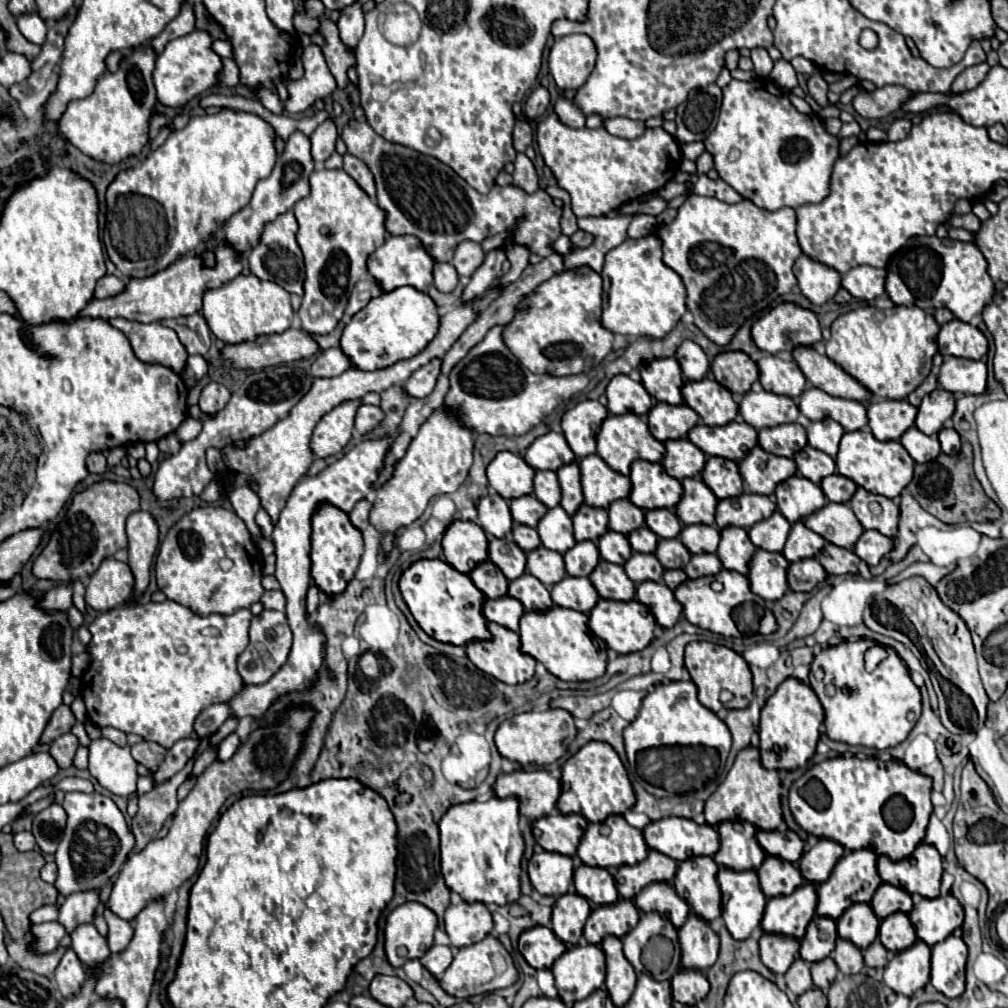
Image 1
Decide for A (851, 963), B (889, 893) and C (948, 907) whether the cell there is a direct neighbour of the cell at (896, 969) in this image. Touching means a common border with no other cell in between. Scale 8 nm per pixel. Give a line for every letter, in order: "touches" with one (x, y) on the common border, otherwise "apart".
A: apart
B: apart
C: touches (924, 941)

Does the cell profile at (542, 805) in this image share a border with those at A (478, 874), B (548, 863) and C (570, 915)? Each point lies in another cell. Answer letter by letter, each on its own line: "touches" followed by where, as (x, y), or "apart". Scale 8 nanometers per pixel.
A: touches (510, 797)
B: apart
C: apart

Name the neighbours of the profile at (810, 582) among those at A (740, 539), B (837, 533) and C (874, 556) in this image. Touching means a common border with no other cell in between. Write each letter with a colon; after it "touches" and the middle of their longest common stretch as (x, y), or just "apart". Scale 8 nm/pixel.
A: apart
B: apart
C: apart

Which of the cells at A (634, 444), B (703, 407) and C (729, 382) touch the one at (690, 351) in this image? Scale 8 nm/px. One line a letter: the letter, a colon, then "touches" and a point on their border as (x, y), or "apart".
A: apart
B: touches (697, 380)
C: touches (709, 368)

